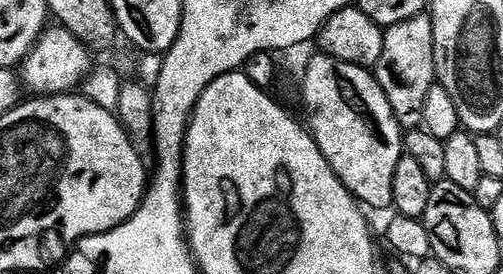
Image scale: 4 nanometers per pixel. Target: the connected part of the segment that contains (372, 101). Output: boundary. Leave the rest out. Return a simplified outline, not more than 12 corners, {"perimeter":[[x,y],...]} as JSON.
{"perimeter":[[306,65],[308,128],[363,206],[390,209],[404,130],[370,69]]}

